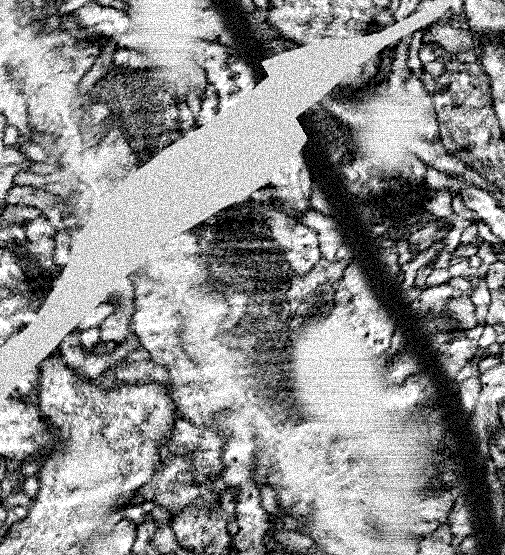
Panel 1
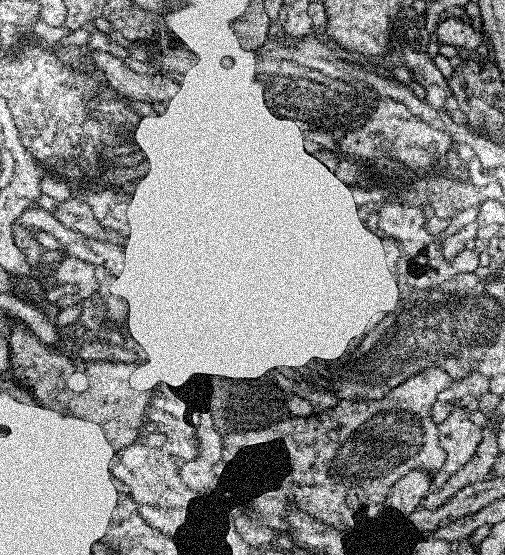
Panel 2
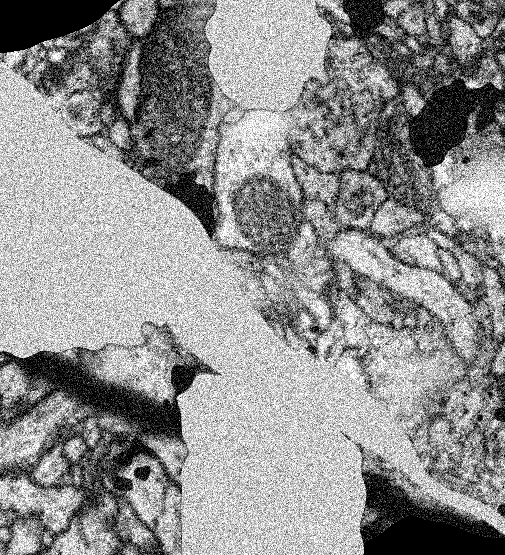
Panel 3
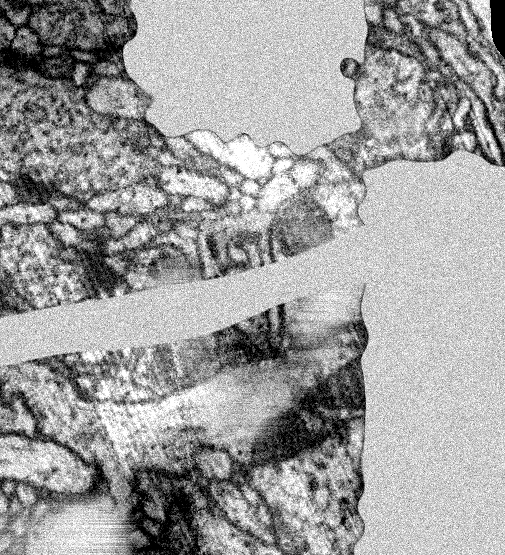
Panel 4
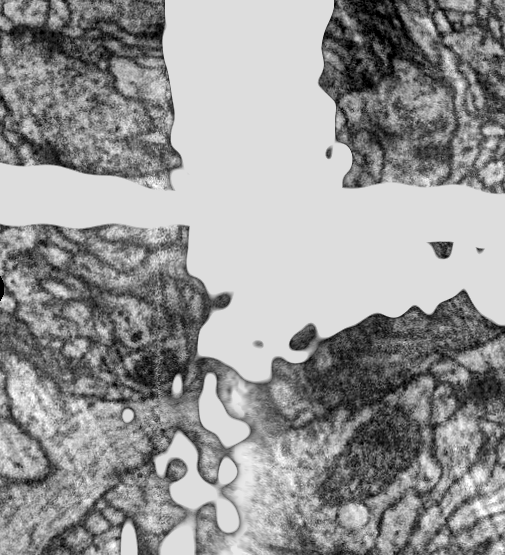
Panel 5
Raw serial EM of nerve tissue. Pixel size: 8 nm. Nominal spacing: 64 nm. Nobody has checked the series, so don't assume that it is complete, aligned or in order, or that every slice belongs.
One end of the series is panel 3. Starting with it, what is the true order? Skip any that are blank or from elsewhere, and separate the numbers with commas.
3, 4, 5, 2, 1

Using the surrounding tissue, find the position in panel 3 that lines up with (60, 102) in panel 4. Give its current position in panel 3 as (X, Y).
(477, 406)

